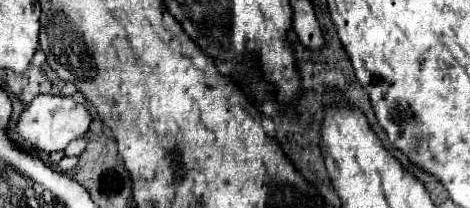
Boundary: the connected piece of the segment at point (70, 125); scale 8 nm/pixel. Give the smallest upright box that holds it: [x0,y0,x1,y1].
[17,95,93,153]

